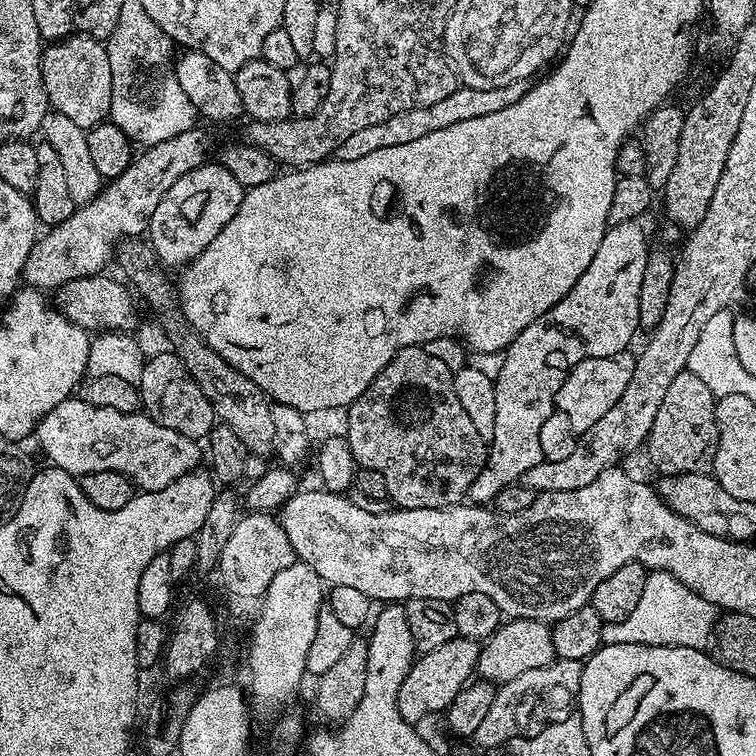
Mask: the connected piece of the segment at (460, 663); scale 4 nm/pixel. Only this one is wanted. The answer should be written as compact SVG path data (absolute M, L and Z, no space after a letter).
M455 636L435 650L421 652L412 661L412 669L406 674L398 690L398 714L407 724L419 725L419 720L432 716L435 712L443 713L458 698L465 684L473 679L476 663L480 657L481 641L471 640L465 636Z

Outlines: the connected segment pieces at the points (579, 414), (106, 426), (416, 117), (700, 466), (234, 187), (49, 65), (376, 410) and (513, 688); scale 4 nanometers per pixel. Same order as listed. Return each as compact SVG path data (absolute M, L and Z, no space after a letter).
M625 350L618 354L610 354L602 358L586 358L578 362L568 372L567 378L562 382L562 386L556 395L555 411L566 414L570 418L570 426L576 433L590 430L618 398L622 398L622 390L626 390L626 385L634 374L635 355L631 351Z
M79 398L58 402L50 414L40 419L34 436L40 439L40 448L48 455L47 463L51 467L61 468L77 478L98 470L114 470L118 474L126 474L126 478L130 478L137 489L146 492L162 490L188 472L197 471L199 464L196 463L202 460L202 448L197 441L186 438L186 434L178 434L178 430L158 426L158 422L154 422L143 411L106 410L106 406L90 406L90 402Z
M529 81L506 82L506 86L494 86L490 90L478 90L458 86L454 94L442 98L442 102L433 102L431 106L422 106L414 110L402 110L402 114L390 114L386 122L378 122L375 126L365 126L342 146L338 146L335 159L353 160L371 154L374 150L386 150L386 146L403 146L406 142L414 142L417 138L426 138L426 134L434 134L434 130L446 130L446 126L454 126L458 122L467 122L469 118L486 118L486 114L495 114L497 110L506 110L506 106L514 106L518 98L528 92Z
M685 370L670 382L666 398L662 398L658 414L654 414L654 426L650 426L646 441L646 453L660 476L708 472L711 469L718 446L716 401L717 397L693 372Z
M205 162L182 174L182 178L178 178L178 182L166 190L162 202L158 202L158 210L154 210L148 223L147 235L161 265L184 266L202 254L202 250L206 250L206 246L218 238L218 230L222 230L222 226L234 218L245 191L238 178L234 178L234 174L230 174L230 170L218 162Z
M73 34L64 40L55 41L43 49L40 65L44 89L53 111L64 114L70 122L74 122L84 131L89 131L96 125L107 121L111 108L112 73L106 47L101 41L83 34Z
M427 347L400 348L384 369L362 390L353 404L348 405L346 439L353 458L361 468L378 470L386 482L388 500L396 508L448 508L467 497L474 478L488 462L489 445L478 434L474 422L462 410L458 394L454 394L453 369Z
M557 658L551 664L538 666L538 670L526 670L526 674L518 674L518 678L499 685L490 711L485 714L483 721L478 725L478 730L474 730L474 734L470 737L471 743L481 750L502 747L511 738L512 728L520 724L520 707L535 696L548 704L553 704L556 708L568 708L571 704L573 707L580 694L580 679L583 673L584 666L581 661Z

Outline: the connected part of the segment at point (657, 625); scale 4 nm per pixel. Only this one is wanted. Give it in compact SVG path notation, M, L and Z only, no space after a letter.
M649 571L638 606L631 612L630 618L617 624L605 624L602 630L602 645L649 644L704 650L709 647L717 619L718 609L715 604L706 602L706 598L678 582L678 578L674 578L669 572Z

